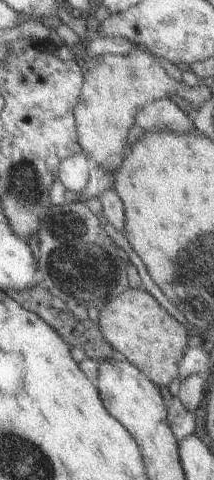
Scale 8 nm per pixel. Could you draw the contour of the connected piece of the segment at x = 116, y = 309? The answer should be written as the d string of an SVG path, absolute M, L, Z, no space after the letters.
M127 287L99 309L96 321L104 339L118 356L137 367L157 386L171 386L179 381L177 363L187 349L187 329L179 323L144 289Z

